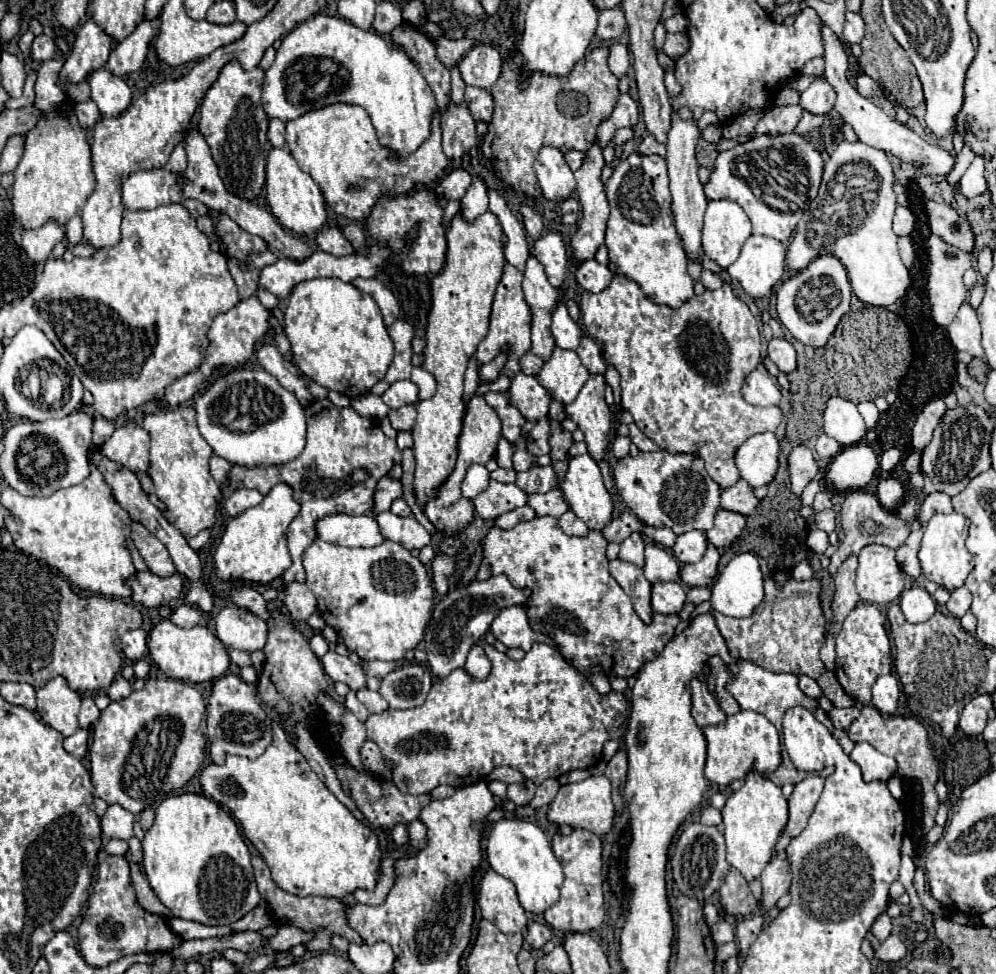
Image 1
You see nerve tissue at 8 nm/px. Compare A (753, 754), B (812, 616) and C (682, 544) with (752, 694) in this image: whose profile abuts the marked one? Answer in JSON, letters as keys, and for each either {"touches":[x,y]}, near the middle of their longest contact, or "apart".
{"A":{"touches":[766,719]},"B":{"touches":[767,669]},"C":"apart"}

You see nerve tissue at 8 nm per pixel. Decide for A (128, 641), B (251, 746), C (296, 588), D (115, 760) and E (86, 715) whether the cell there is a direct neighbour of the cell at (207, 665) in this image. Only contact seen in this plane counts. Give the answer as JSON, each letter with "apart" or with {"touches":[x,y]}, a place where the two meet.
{"A":{"touches":[147,643]},"B":{"touches":[220,677]},"C":"apart","D":{"touches":[181,680]},"E":"apart"}

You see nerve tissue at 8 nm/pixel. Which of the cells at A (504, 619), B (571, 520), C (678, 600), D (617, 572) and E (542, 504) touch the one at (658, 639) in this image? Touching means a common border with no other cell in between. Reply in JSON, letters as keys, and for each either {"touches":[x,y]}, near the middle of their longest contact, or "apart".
{"A":{"touches":[534,629]},"B":{"touches":[569,533]},"C":{"touches":[665,613]},"D":{"touches":[628,596]},"E":{"touches":[547,515]}}

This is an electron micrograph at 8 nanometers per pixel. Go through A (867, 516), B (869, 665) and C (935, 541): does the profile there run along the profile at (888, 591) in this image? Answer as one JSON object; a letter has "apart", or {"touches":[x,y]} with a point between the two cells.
{"A":{"touches":[875,543]},"B":{"touches":[873,604]},"C":"apart"}

